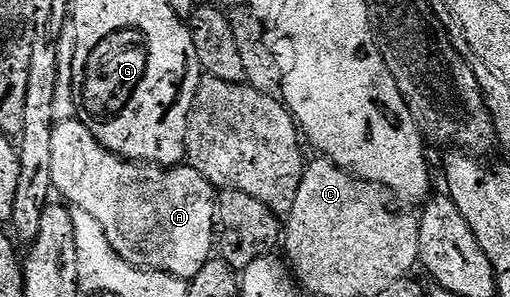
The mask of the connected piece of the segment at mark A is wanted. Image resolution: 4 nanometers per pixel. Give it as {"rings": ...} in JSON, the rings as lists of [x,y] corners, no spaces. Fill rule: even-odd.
{"rings":[[[70,117],[66,123],[58,122],[55,130],[50,137],[50,165],[47,168],[47,174],[53,178],[53,183],[57,186],[57,191],[65,199],[70,199],[73,207],[83,209],[83,213],[91,213],[91,217],[95,217],[95,221],[99,221],[99,225],[103,229],[103,233],[107,237],[107,241],[111,245],[111,249],[115,249],[115,253],[119,257],[123,257],[123,261],[127,261],[132,267],[143,267],[150,271],[166,271],[169,275],[176,275],[177,278],[190,281],[203,269],[205,263],[211,259],[213,251],[213,225],[218,222],[217,205],[215,202],[215,188],[212,183],[201,176],[191,166],[178,165],[175,167],[159,167],[155,163],[139,163],[131,159],[122,159],[119,155],[114,155],[108,151],[95,137],[91,137],[88,129],[81,124],[76,118]]]}

